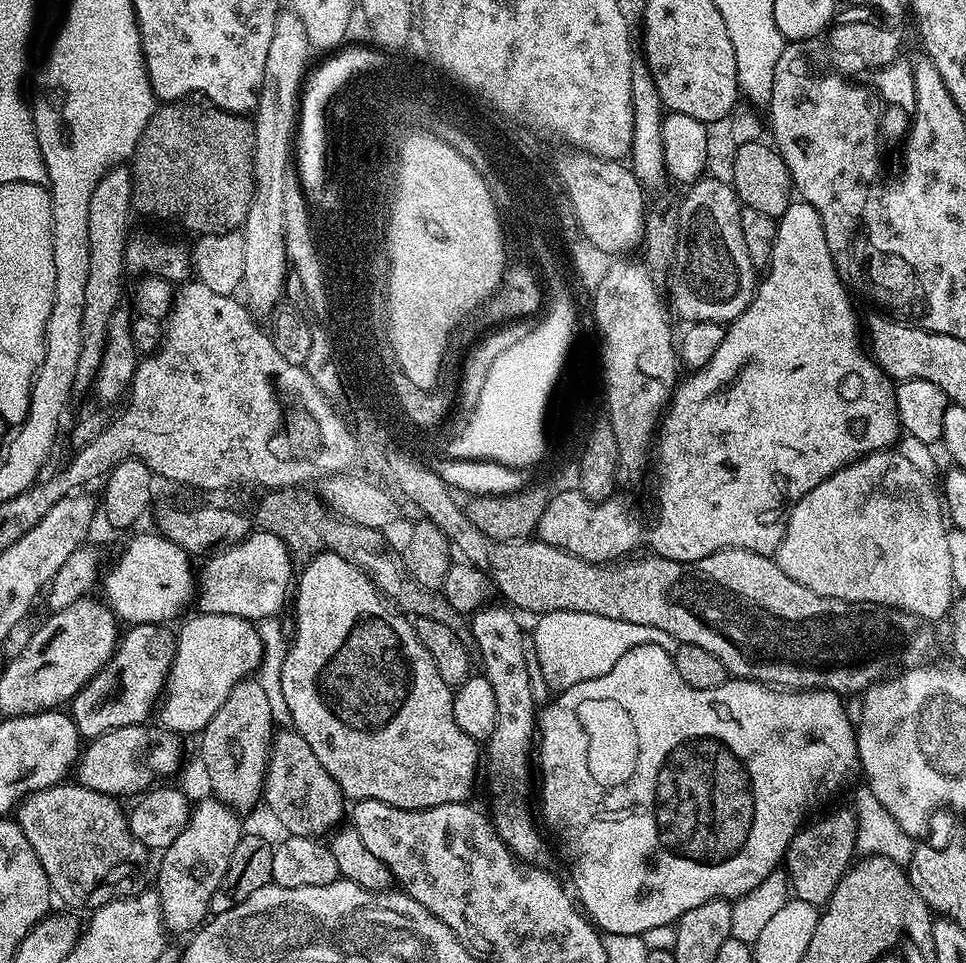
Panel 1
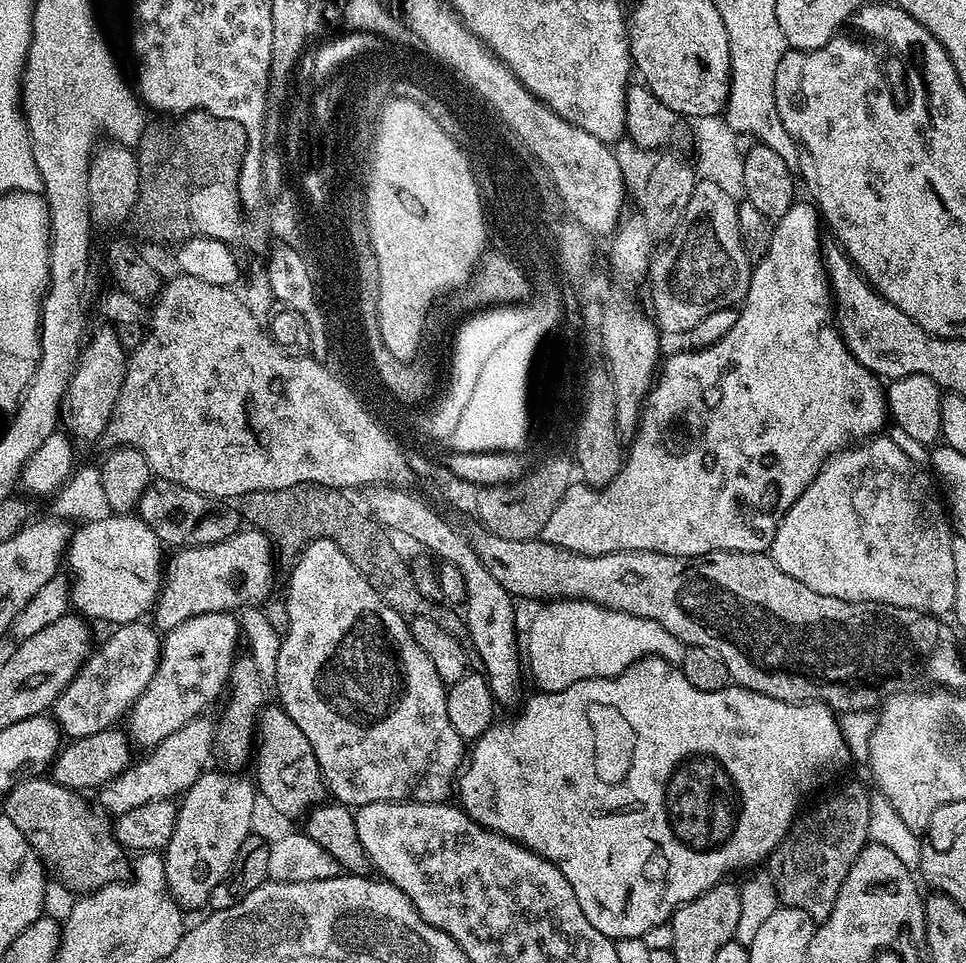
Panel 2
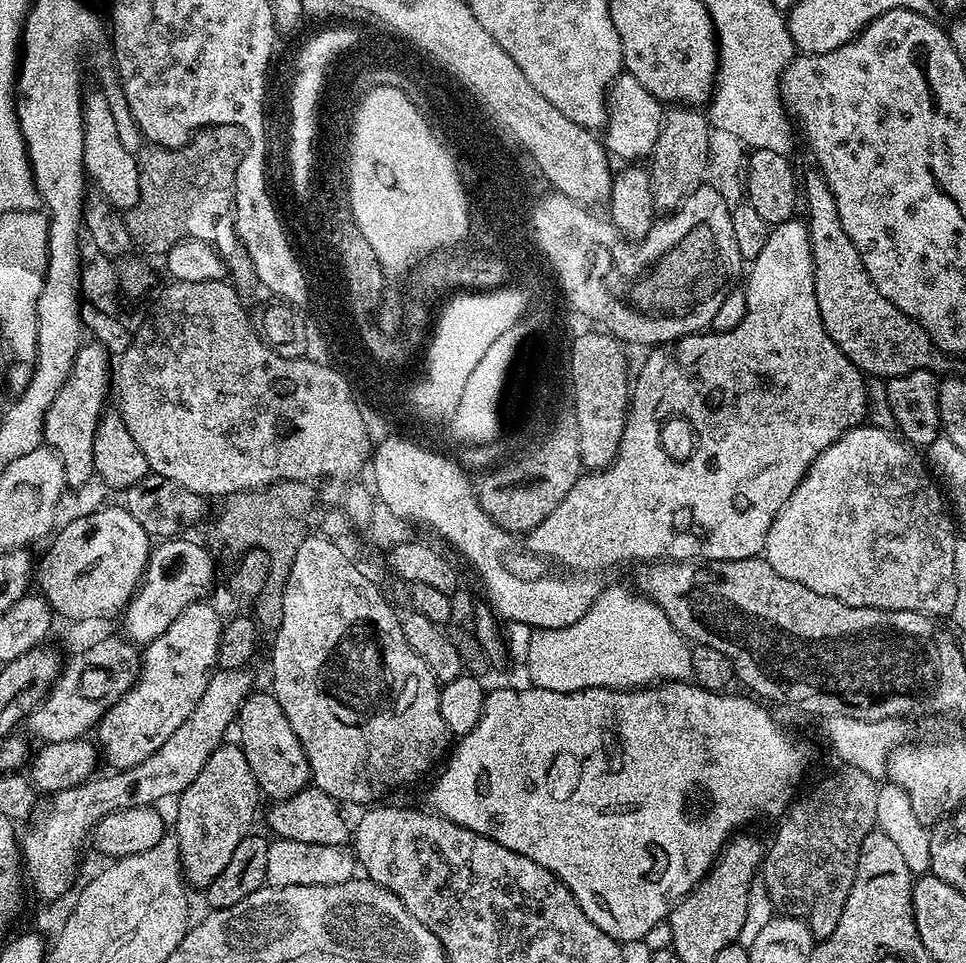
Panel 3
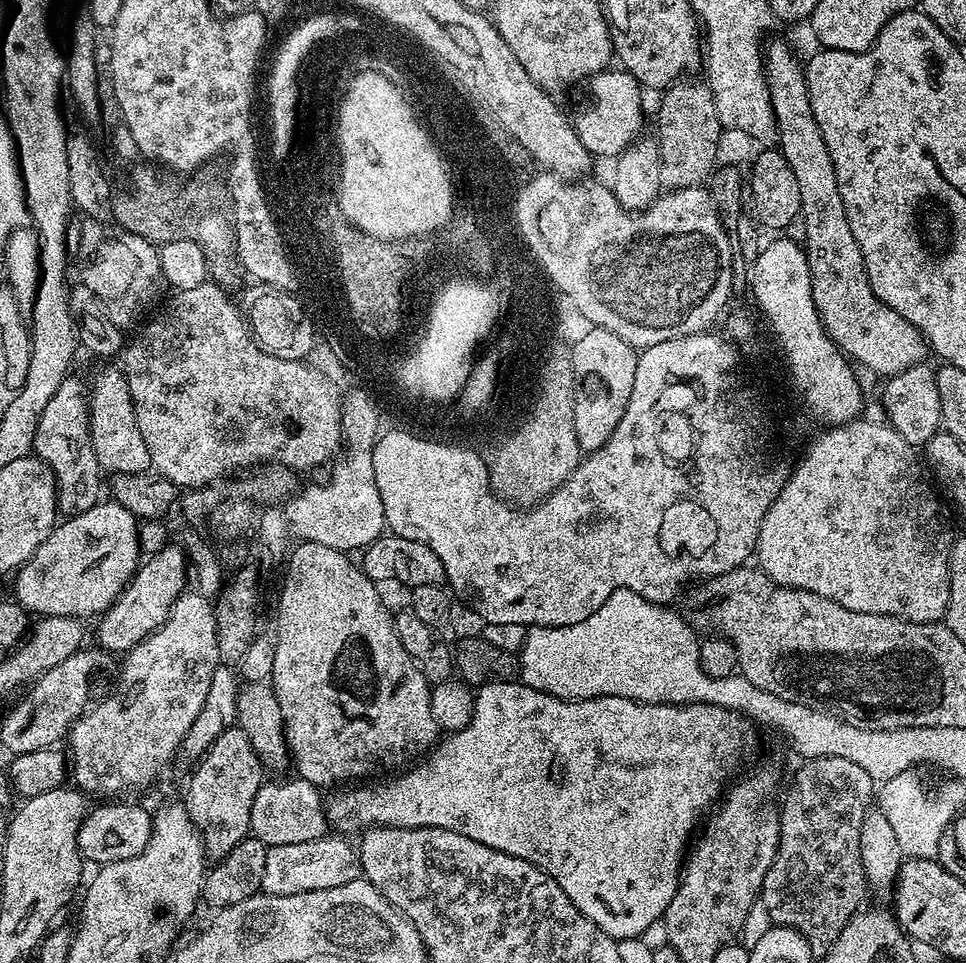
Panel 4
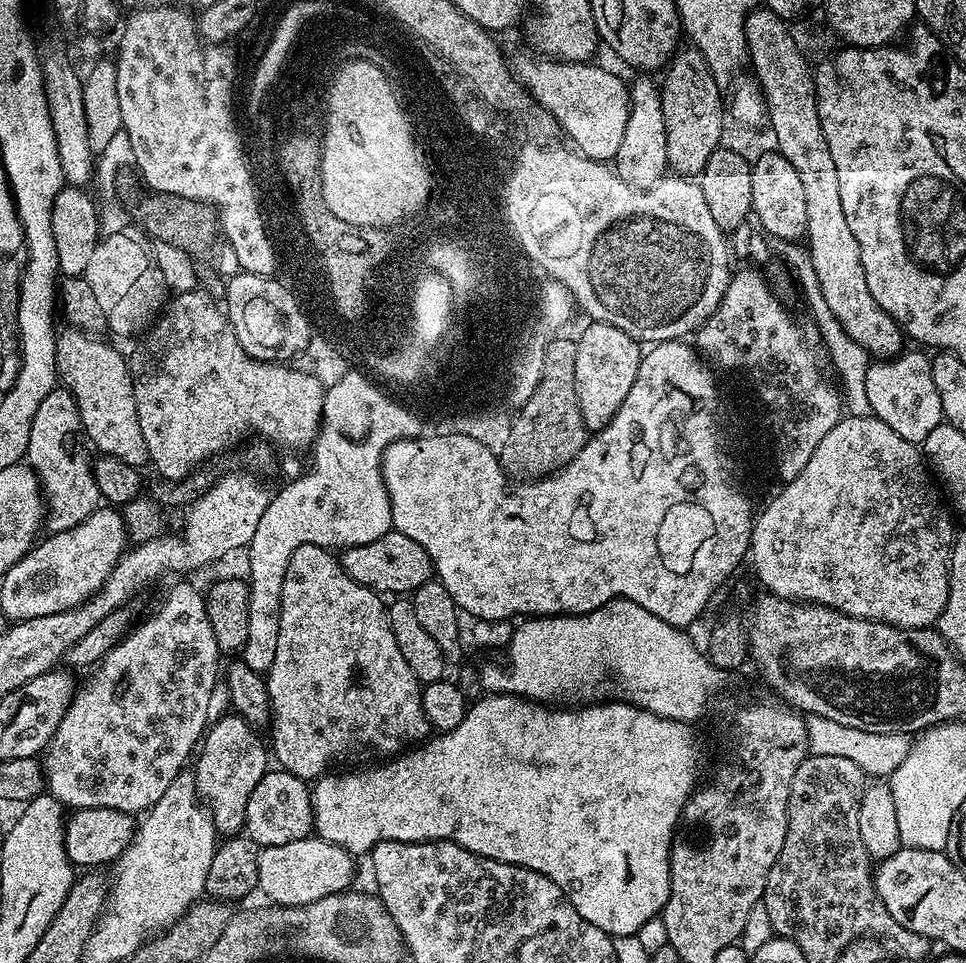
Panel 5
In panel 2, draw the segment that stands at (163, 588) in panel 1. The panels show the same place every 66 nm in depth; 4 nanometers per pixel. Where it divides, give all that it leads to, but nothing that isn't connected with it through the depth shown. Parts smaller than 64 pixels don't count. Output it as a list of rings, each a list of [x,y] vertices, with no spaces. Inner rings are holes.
[[[109,514],[98,521],[84,522],[72,533],[66,553],[70,575],[70,604],[77,613],[96,620],[109,620],[109,625],[134,624],[153,611],[162,583],[162,543],[154,531],[136,514]]]

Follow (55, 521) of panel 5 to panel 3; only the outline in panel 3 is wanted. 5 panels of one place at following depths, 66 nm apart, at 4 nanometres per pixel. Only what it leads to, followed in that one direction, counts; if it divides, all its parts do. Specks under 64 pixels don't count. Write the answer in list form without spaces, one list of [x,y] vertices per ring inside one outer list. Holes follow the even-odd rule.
[[[97,342],[89,343],[81,343],[74,358],[74,366],[70,366],[70,374],[66,374],[62,390],[58,390],[58,398],[54,398],[50,410],[46,410],[44,423],[44,444],[58,454],[64,471],[64,482],[69,489],[93,483],[96,470],[94,434],[100,425],[100,417],[106,411],[104,403],[108,400],[108,384],[110,388],[114,380],[114,364],[107,349]]]

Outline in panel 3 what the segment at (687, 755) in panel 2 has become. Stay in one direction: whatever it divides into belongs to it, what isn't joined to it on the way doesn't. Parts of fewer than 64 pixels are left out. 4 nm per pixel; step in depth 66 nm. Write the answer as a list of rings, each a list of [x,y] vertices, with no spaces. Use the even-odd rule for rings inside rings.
[[[660,682],[655,686],[635,690],[587,688],[581,692],[555,692],[535,686],[527,687],[496,688],[485,695],[478,726],[474,726],[470,734],[455,741],[446,763],[439,769],[440,777],[433,782],[428,792],[431,811],[550,870],[571,890],[586,918],[590,918],[590,922],[594,922],[594,926],[598,926],[608,936],[621,942],[643,941],[644,935],[654,930],[654,926],[665,923],[672,909],[719,860],[724,845],[741,830],[747,829],[744,828],[747,824],[755,820],[768,820],[771,816],[783,816],[797,795],[796,787],[808,768],[807,746],[799,744],[786,729],[780,728],[779,722],[763,708],[765,705],[748,694],[728,696],[732,694],[708,692],[694,682]]]

